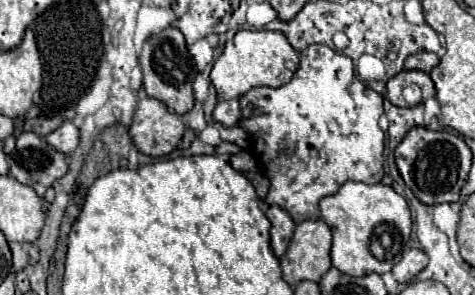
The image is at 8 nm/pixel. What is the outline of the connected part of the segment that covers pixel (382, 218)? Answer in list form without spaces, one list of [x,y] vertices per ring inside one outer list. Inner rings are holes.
[[[347,180],[335,194],[321,198],[319,202],[321,216],[333,232],[331,262],[337,270],[349,276],[367,276],[367,274],[385,274],[391,270],[391,262],[379,262],[369,252],[369,238],[379,224],[393,224],[402,234],[402,239],[409,239],[411,234],[411,212],[405,198],[399,196],[391,186],[385,184],[365,184]]]

